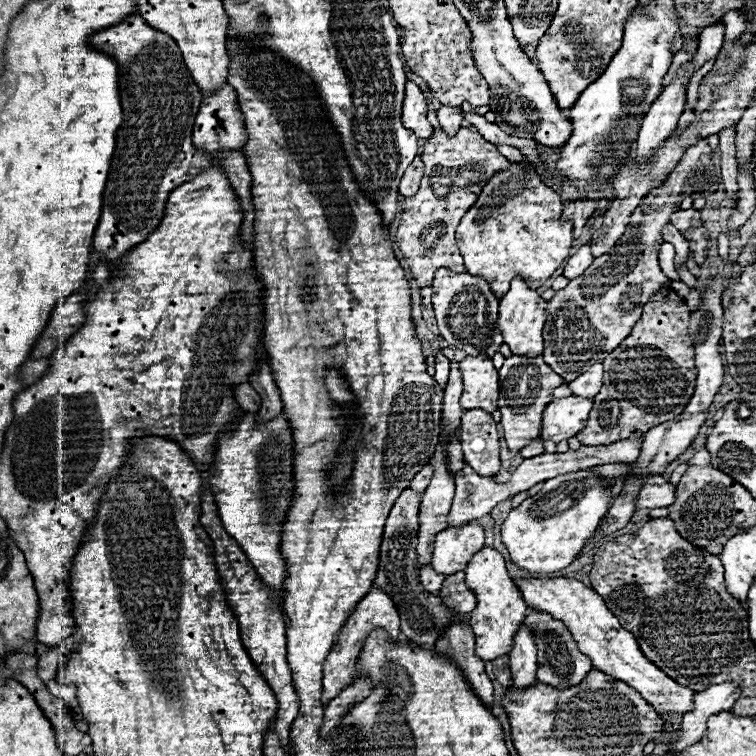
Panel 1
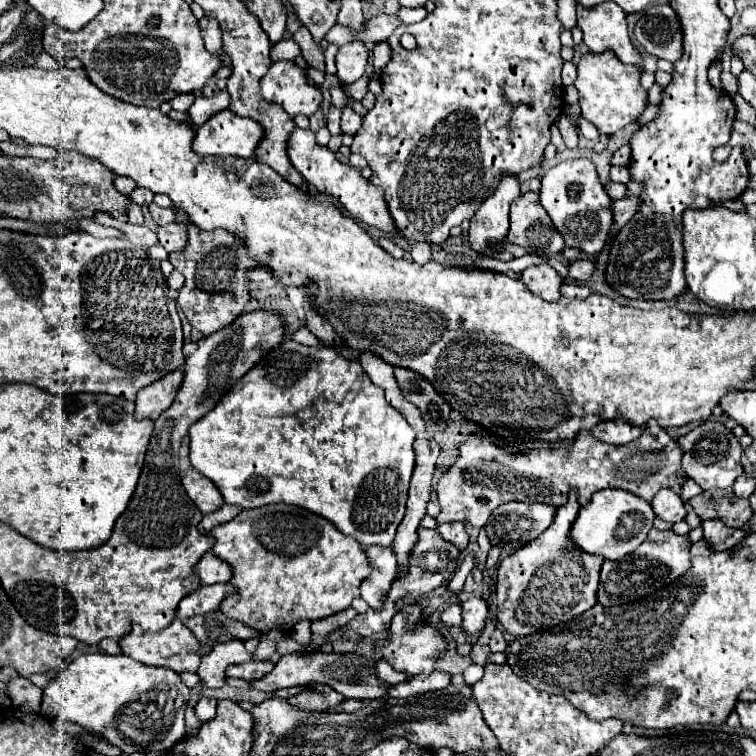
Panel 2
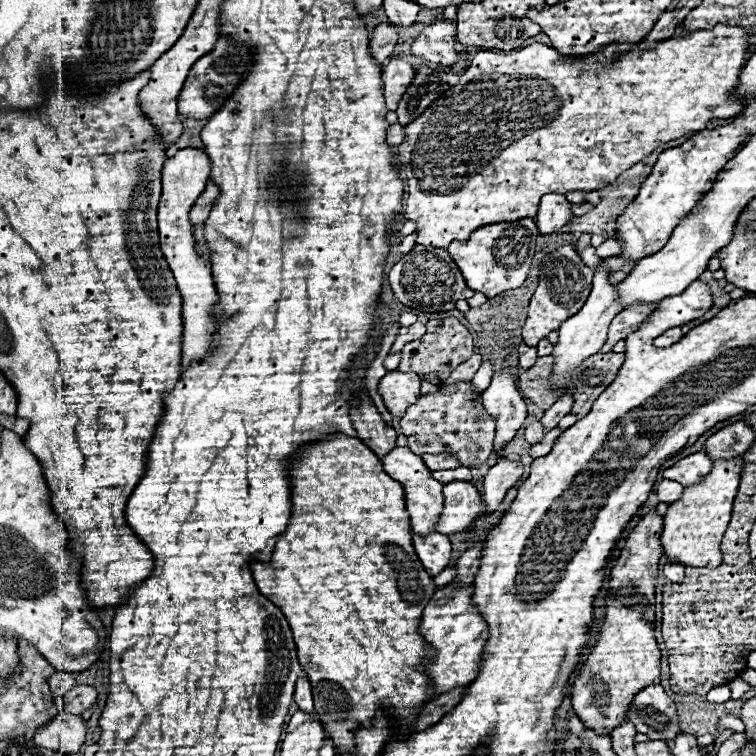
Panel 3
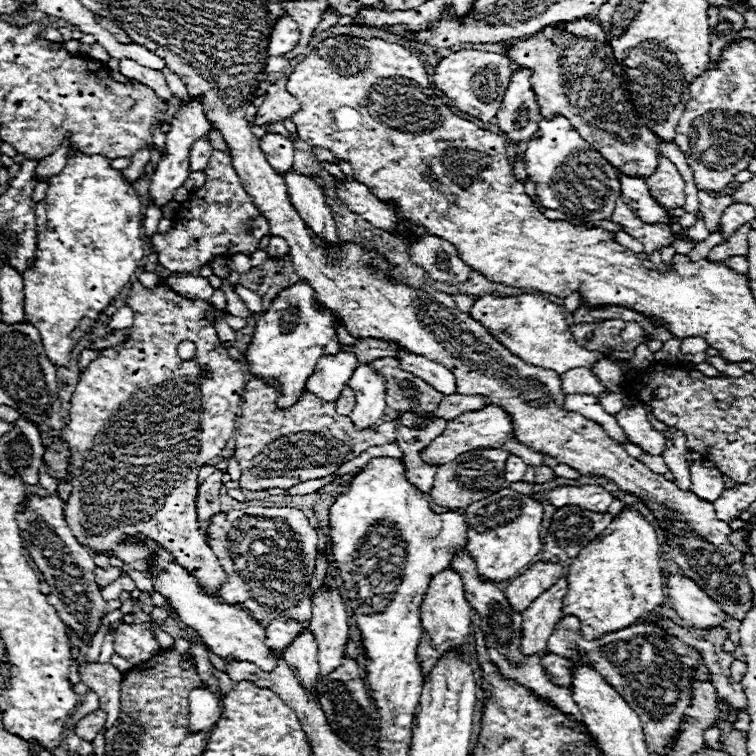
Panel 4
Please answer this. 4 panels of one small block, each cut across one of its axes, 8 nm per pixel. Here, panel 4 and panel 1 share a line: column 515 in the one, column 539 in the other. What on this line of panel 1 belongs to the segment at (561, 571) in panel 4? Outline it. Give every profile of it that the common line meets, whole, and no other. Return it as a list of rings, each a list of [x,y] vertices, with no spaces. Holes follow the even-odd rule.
[[[522,578],[522,580],[518,580],[518,586],[522,590],[522,598],[526,600],[526,604],[530,608],[546,610],[554,618],[568,622],[568,630],[572,632],[574,640],[578,642],[580,652],[584,652],[590,658],[594,668],[598,668],[604,674],[610,674],[612,678],[618,678],[618,680],[626,682],[628,686],[632,686],[634,690],[638,690],[642,694],[642,698],[650,706],[654,706],[654,710],[662,718],[666,718],[668,714],[670,716],[686,714],[694,708],[696,692],[678,684],[676,680],[666,676],[658,666],[654,666],[654,662],[650,662],[638,648],[634,634],[620,626],[618,618],[614,618],[614,614],[610,614],[610,610],[606,610],[606,604],[592,588],[584,586],[578,580],[570,580],[570,578],[548,578],[548,580]]]

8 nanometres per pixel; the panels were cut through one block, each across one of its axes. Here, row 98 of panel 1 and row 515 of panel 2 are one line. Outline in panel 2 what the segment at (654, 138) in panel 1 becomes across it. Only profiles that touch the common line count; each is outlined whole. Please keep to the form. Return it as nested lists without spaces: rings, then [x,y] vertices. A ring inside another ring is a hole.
[[[662,490],[654,496],[654,500],[650,502],[652,504],[652,510],[658,518],[662,518],[664,522],[670,522],[670,524],[676,524],[680,520],[684,520],[686,516],[686,510],[684,510],[684,502],[682,498],[676,494],[676,492],[670,492],[670,490]]]

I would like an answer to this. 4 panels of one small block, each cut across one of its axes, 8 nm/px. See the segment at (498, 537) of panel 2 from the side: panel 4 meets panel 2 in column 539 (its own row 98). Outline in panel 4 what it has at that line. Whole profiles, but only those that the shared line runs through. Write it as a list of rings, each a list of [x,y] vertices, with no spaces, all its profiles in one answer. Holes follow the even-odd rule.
[[[518,68],[512,72],[502,106],[496,114],[498,128],[514,144],[528,140],[536,132],[538,122],[542,118],[540,106],[536,102],[536,96],[530,84],[530,76],[532,72],[528,68]]]

